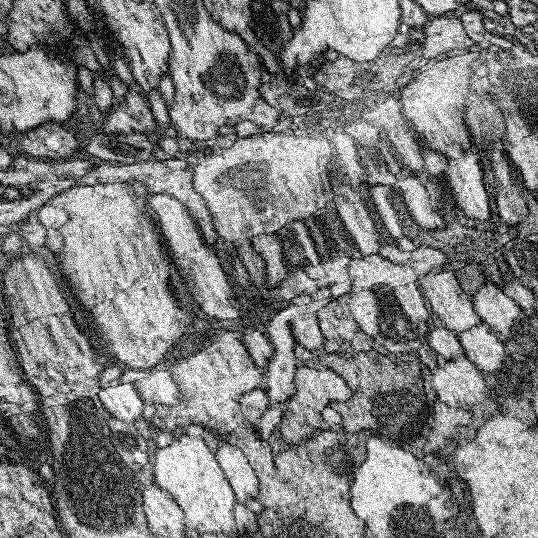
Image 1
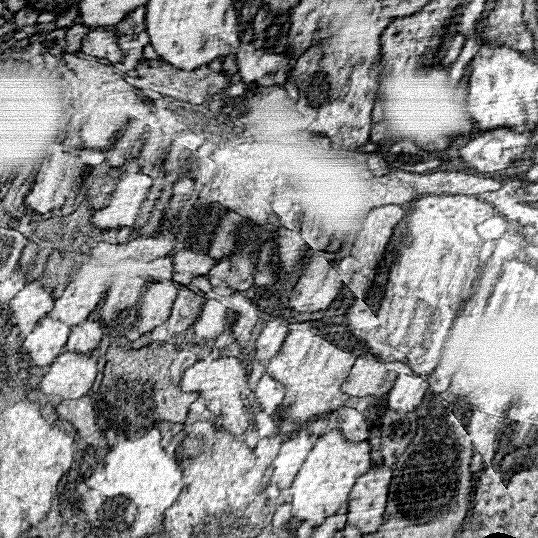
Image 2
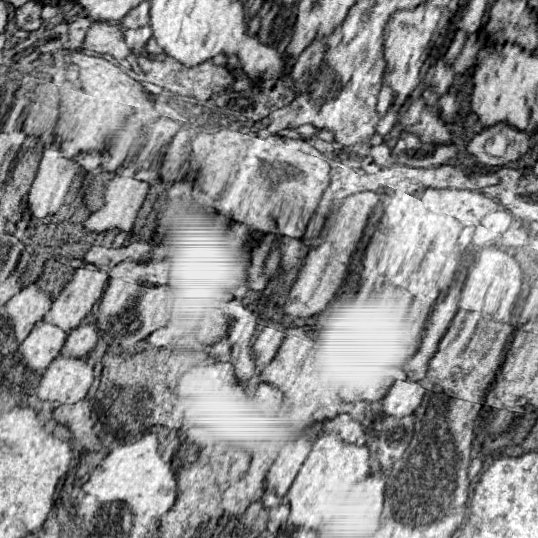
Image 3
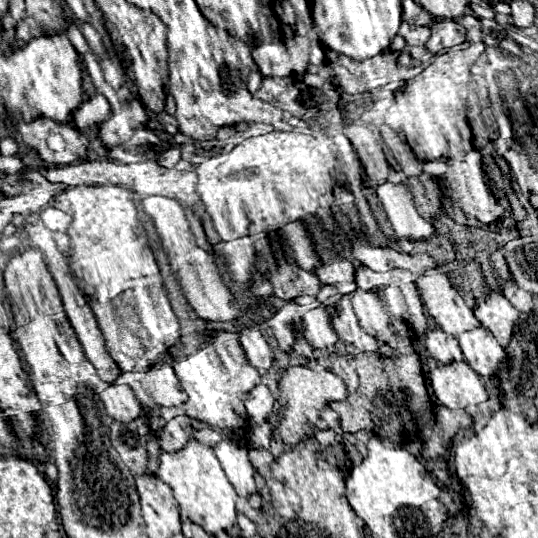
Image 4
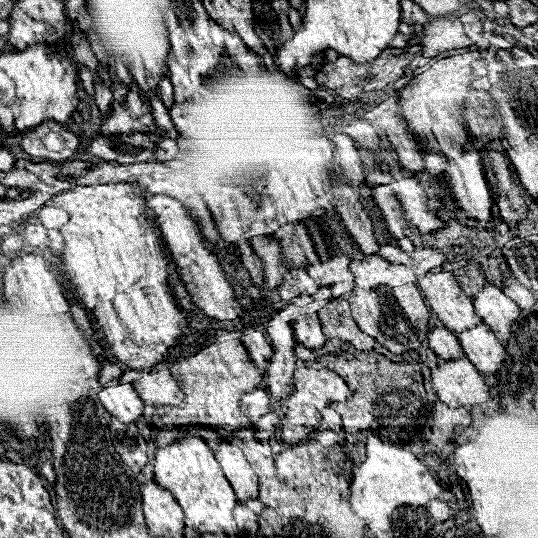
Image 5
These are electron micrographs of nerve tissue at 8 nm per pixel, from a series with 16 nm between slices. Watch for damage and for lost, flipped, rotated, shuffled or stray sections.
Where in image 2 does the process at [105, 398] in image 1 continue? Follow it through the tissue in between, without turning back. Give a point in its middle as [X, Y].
[407, 391]

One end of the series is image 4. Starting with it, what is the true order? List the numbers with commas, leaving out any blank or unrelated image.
4, 2, 3, 5, 1

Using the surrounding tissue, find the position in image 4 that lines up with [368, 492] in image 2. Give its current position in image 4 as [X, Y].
[159, 501]

